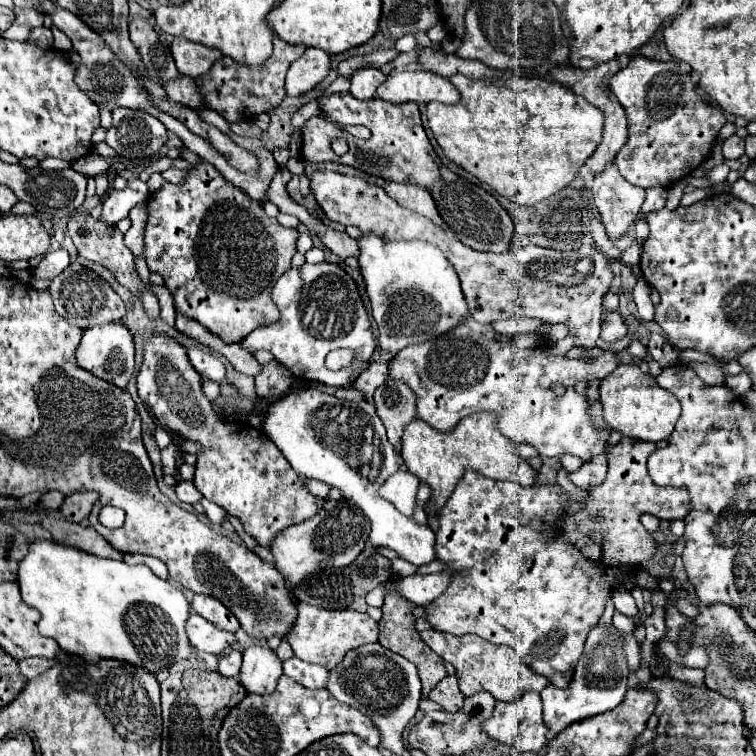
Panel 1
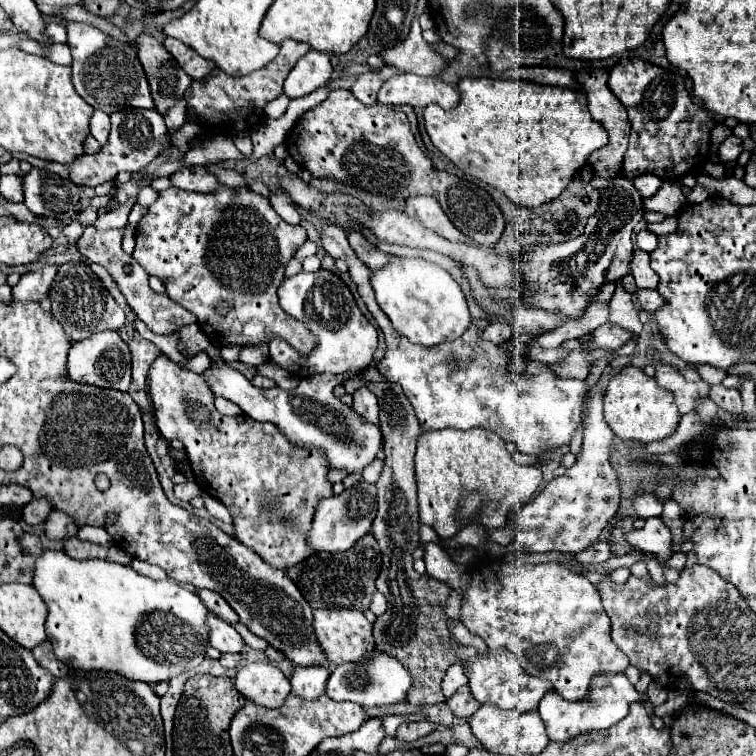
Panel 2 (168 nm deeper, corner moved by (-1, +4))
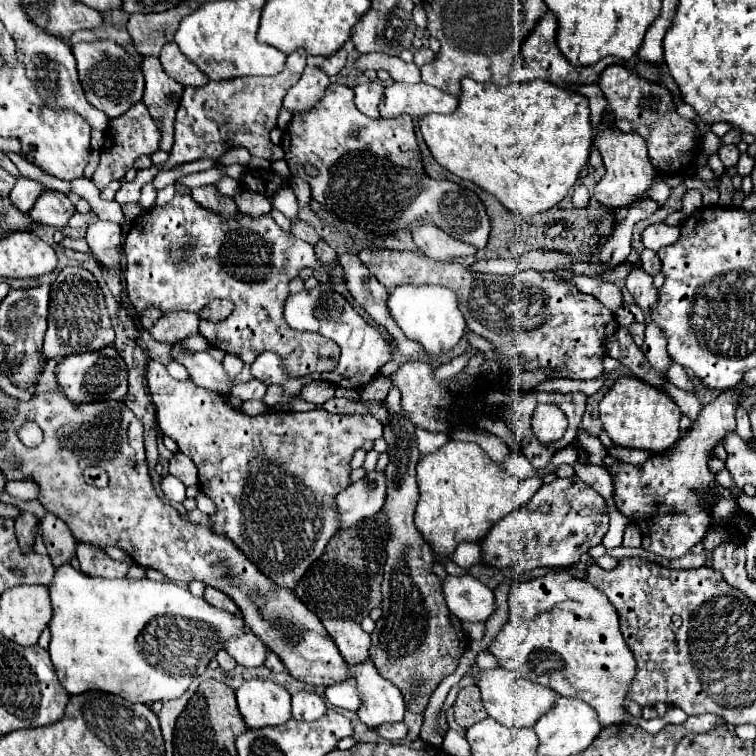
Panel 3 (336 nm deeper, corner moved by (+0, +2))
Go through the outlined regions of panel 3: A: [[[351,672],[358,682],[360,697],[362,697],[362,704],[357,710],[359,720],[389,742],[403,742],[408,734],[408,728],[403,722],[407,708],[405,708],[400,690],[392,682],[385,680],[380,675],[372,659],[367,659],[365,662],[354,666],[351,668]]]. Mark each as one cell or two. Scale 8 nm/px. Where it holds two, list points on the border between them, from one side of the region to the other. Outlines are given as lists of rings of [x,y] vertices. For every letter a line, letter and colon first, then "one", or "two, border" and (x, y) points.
A: two, border (402, 721), (382, 723), (374, 729)

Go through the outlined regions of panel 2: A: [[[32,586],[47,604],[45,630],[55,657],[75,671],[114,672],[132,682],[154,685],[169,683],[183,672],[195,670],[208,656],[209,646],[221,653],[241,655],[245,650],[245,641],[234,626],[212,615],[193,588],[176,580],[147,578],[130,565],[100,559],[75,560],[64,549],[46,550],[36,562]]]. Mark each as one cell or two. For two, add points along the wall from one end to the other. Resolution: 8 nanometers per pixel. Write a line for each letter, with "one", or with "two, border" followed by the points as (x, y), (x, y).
A: two, border (210, 613), (206, 620), (209, 628), (210, 645)

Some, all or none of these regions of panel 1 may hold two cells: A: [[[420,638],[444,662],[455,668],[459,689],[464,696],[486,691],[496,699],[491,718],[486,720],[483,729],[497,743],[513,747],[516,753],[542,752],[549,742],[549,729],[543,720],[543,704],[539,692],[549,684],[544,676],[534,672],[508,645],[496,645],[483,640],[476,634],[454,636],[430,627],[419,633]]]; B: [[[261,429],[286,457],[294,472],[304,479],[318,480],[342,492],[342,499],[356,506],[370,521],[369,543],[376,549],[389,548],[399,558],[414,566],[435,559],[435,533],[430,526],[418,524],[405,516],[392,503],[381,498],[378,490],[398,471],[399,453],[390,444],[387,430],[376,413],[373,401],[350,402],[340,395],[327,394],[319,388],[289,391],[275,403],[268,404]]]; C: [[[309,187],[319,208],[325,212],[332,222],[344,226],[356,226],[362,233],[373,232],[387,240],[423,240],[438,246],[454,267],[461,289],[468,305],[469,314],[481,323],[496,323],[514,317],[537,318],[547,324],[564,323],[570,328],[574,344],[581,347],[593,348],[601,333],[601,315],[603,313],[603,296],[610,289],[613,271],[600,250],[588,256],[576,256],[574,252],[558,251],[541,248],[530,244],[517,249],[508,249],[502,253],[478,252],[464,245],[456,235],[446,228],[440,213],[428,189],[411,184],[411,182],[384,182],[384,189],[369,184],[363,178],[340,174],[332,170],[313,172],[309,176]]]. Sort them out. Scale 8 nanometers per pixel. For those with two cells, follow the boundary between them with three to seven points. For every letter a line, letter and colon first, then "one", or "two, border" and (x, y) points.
A: two, border (538, 692), (526, 690), (511, 701), (496, 701)
B: one
C: two, border (384, 189), (404, 207), (413, 209), (445, 228)

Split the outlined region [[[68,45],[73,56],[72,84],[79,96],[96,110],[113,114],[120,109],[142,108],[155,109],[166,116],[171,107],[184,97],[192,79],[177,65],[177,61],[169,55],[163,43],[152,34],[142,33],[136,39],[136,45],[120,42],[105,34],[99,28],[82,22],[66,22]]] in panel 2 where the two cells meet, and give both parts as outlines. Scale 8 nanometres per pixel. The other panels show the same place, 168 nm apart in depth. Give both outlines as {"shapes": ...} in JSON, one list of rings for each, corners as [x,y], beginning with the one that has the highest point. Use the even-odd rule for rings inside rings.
{"shapes":[[[[68,21],[66,27],[73,56],[72,84],[87,104],[109,115],[127,108],[154,109],[150,86],[135,46],[120,42],[87,23]]],[[[142,33],[136,39],[137,56],[150,86],[154,109],[166,116],[170,108],[184,97],[192,79],[152,34]]]]}

